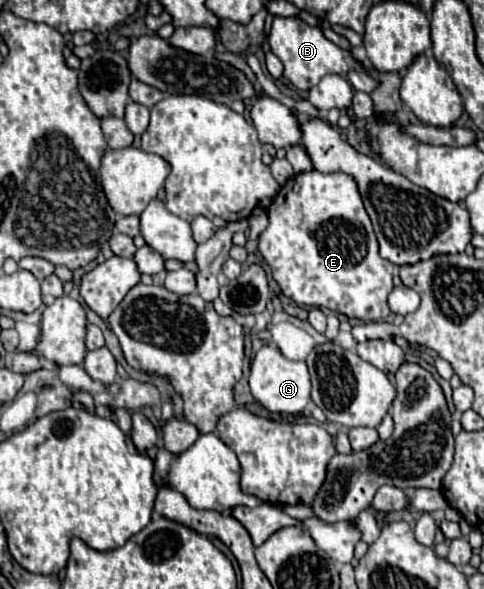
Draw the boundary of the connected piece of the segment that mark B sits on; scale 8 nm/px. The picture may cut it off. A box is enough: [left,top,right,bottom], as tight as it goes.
[267,17,361,91]

